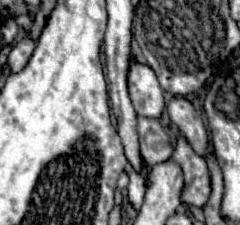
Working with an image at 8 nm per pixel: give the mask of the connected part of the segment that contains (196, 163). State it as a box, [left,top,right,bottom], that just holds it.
[171,137,211,207]

